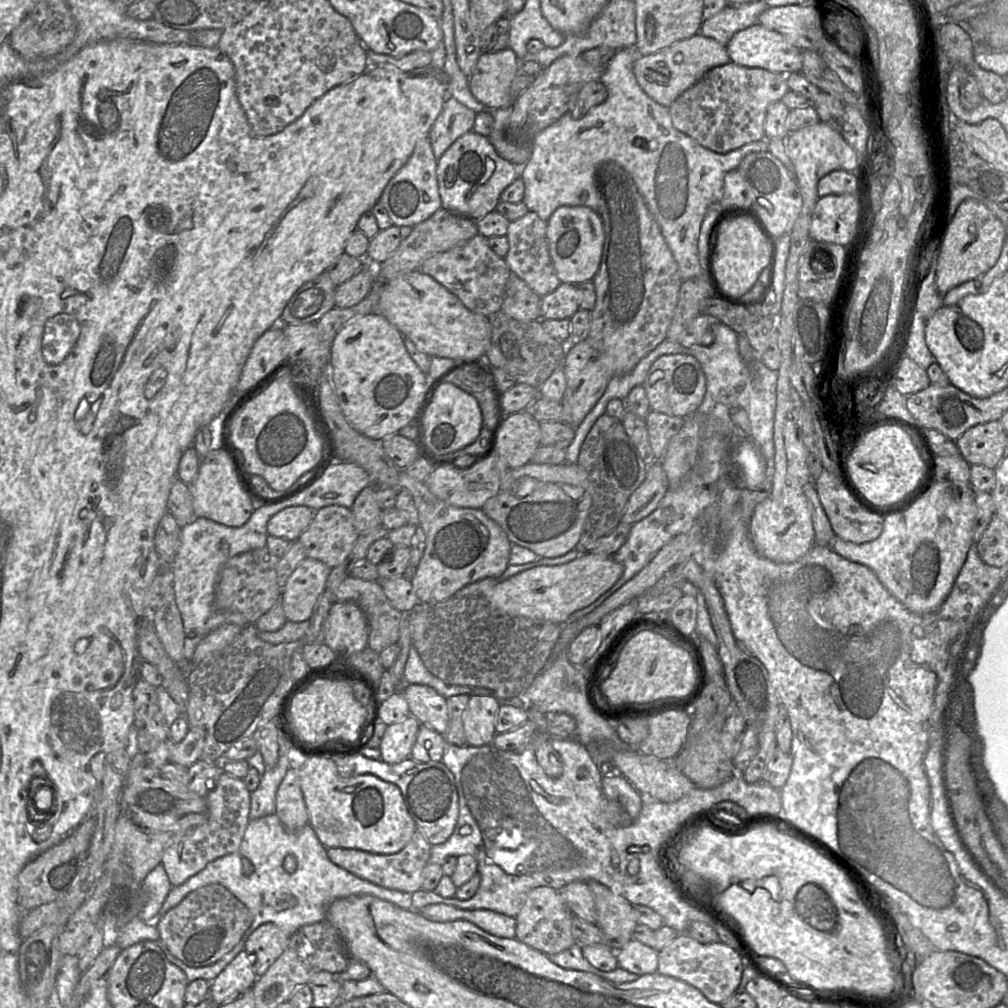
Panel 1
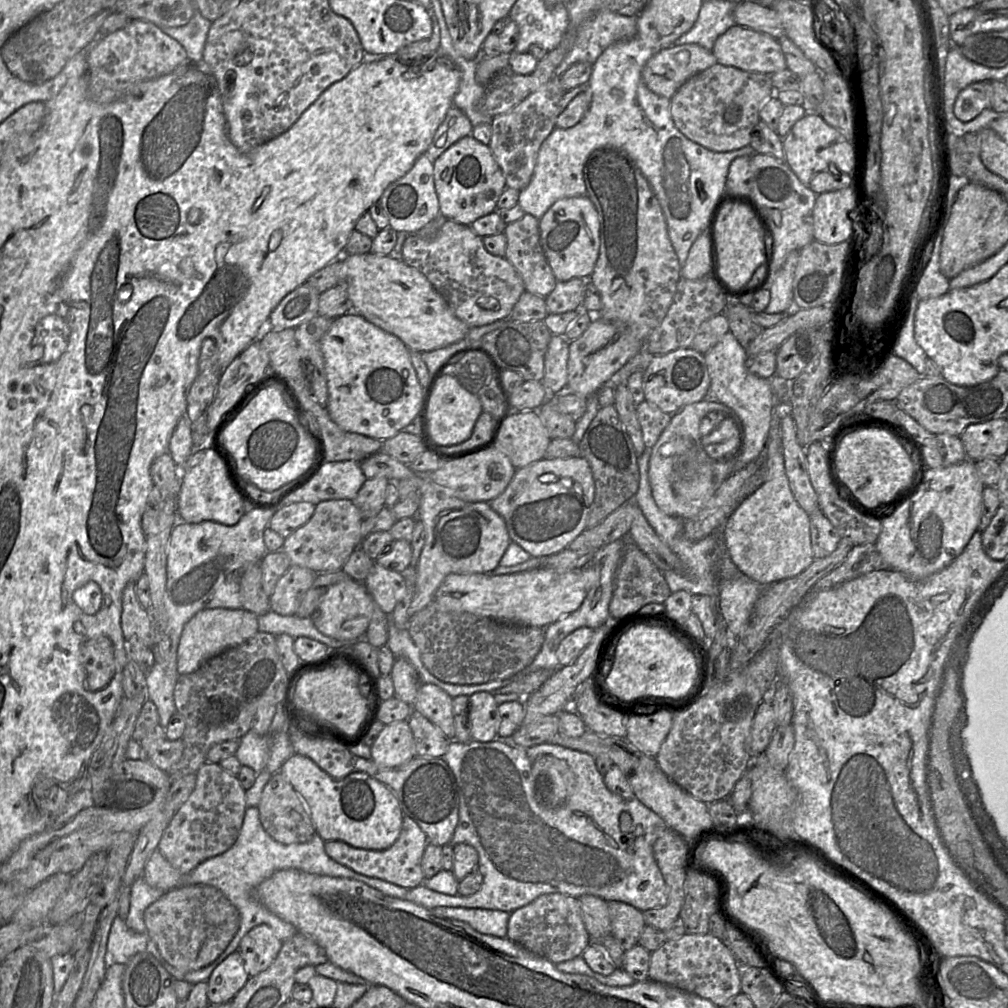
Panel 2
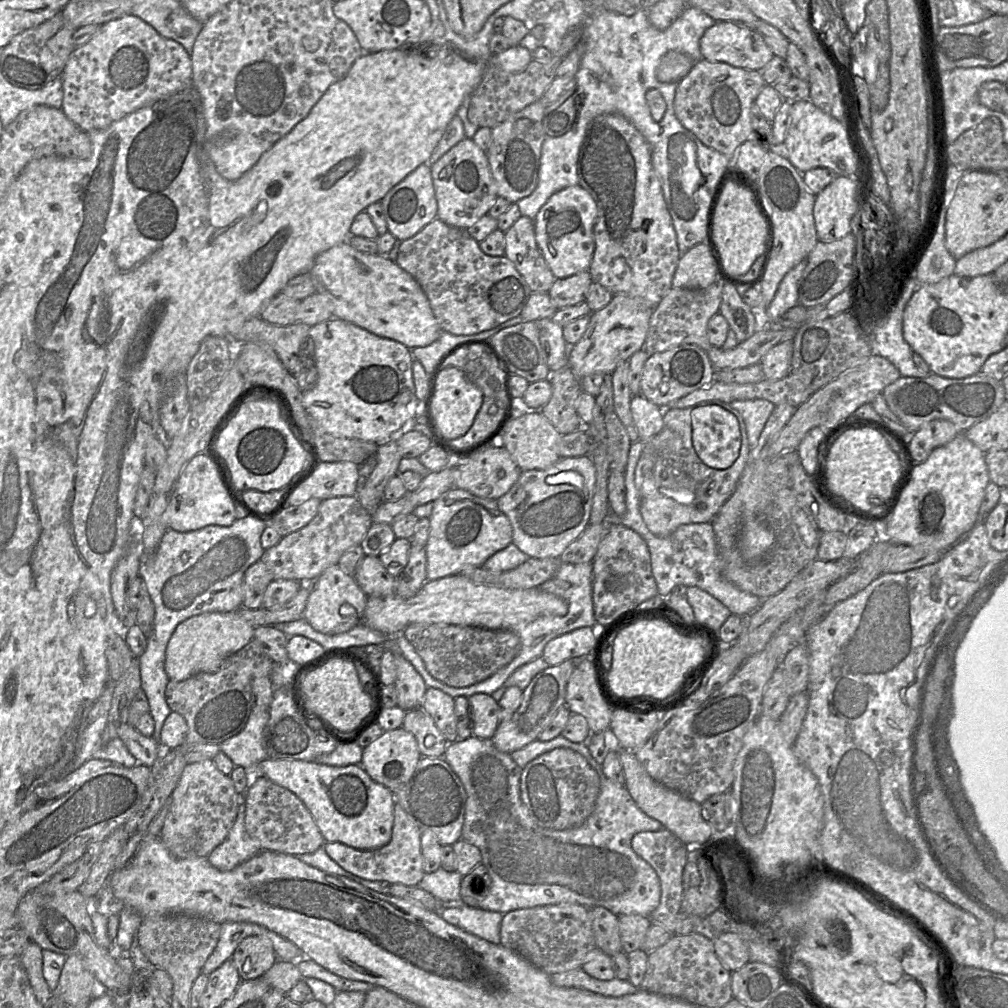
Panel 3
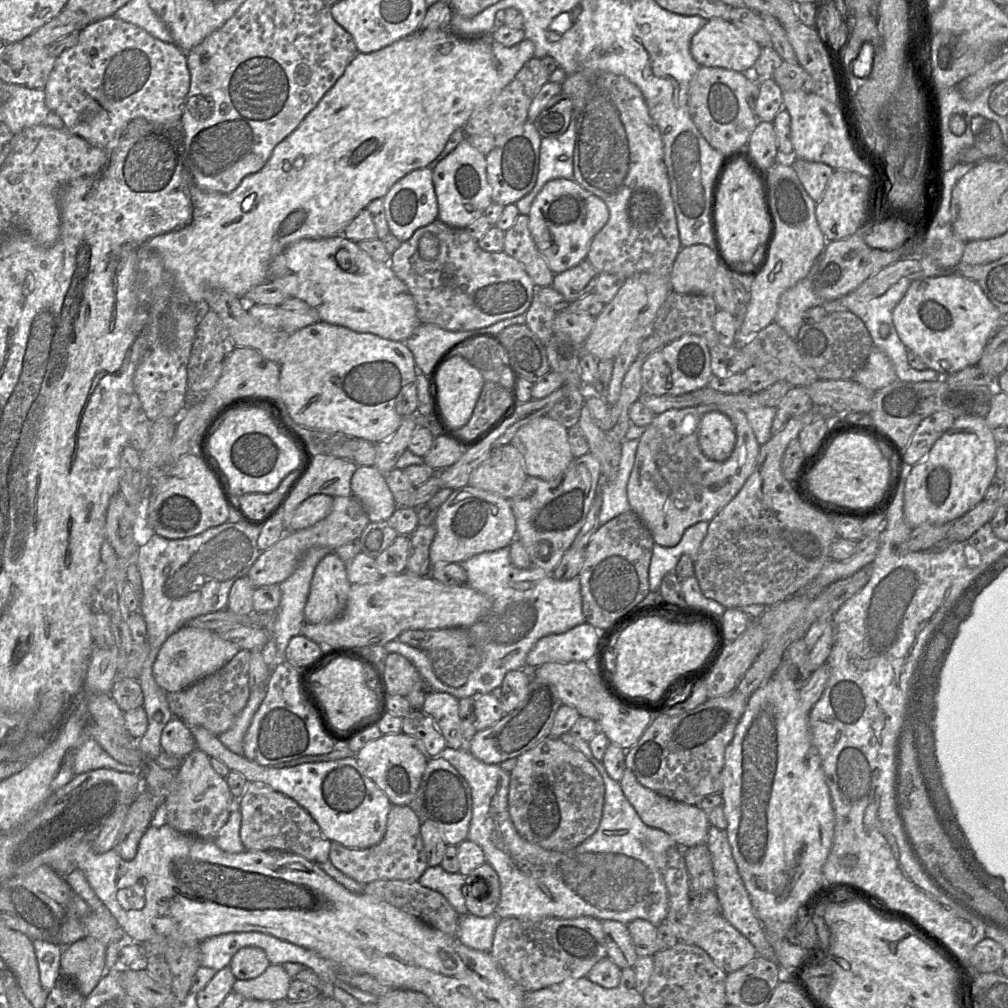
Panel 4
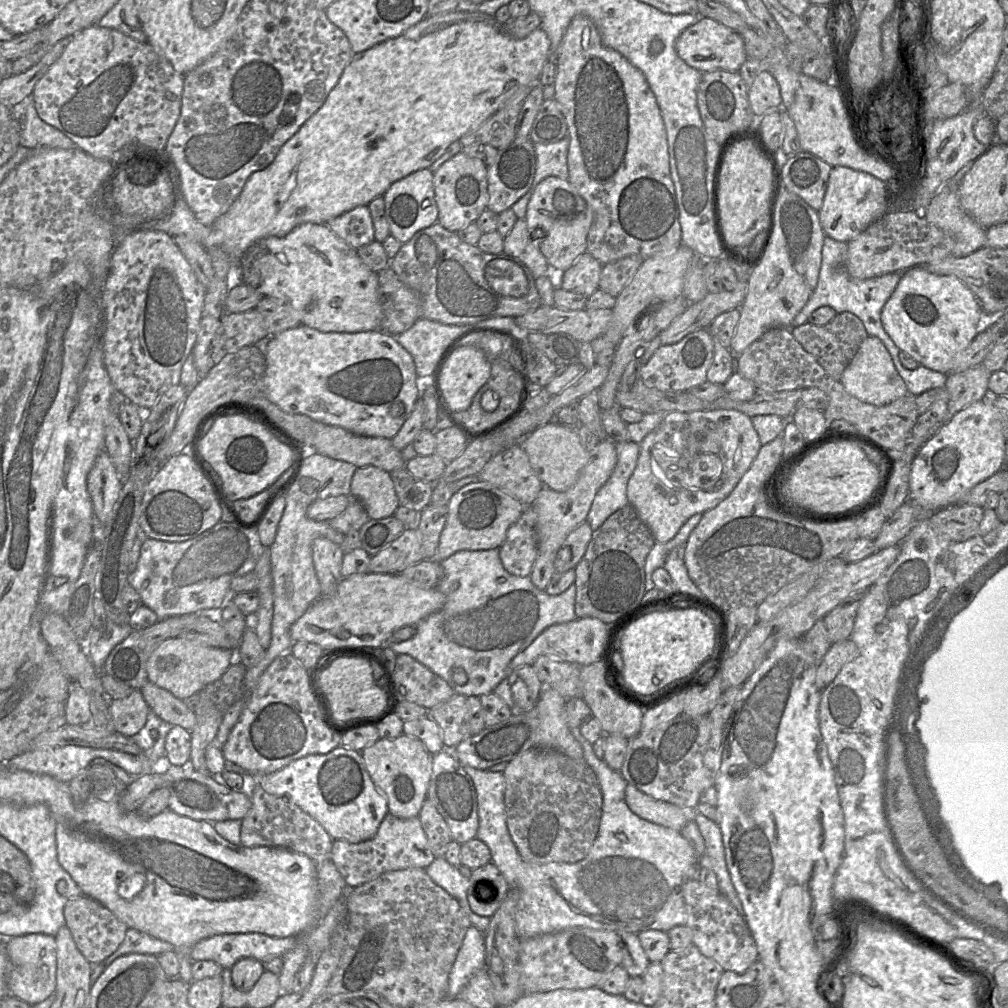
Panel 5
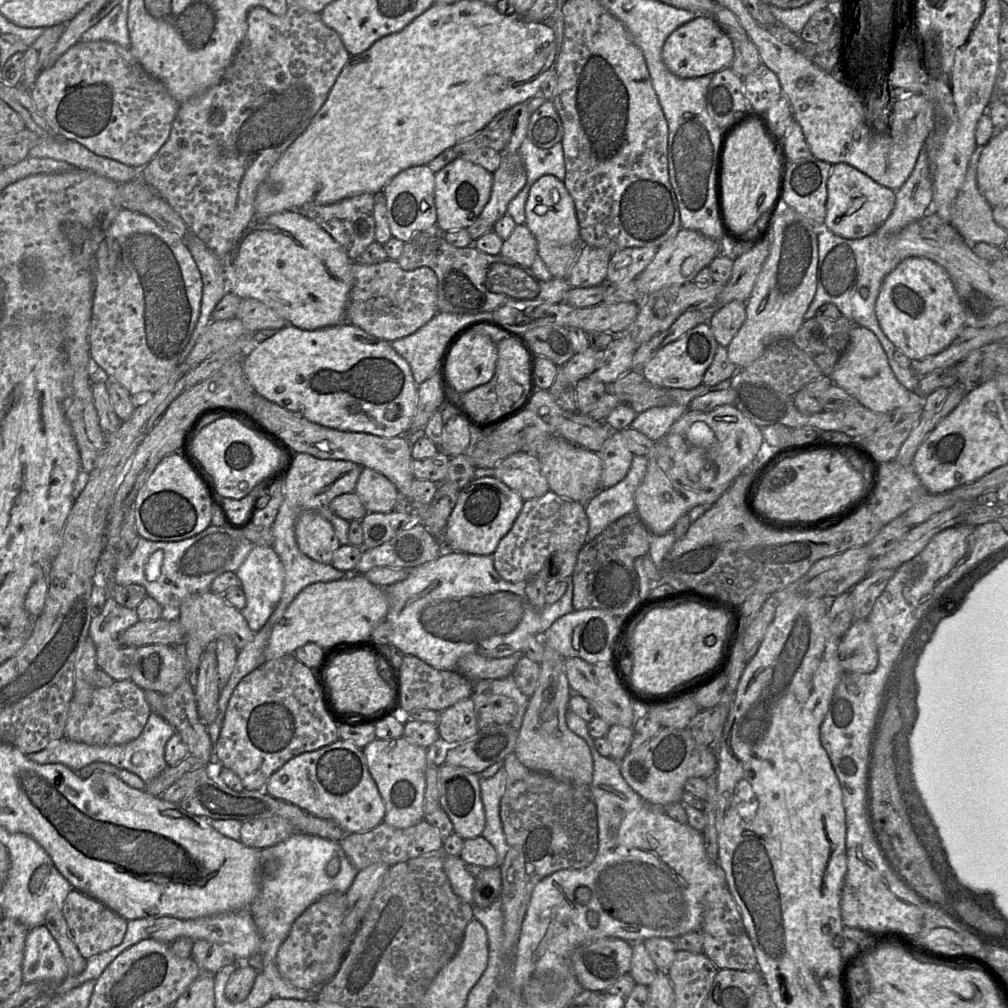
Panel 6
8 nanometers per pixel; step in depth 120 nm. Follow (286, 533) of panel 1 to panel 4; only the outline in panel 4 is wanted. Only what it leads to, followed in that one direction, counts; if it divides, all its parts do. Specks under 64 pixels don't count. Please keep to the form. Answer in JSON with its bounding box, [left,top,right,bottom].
[289,494,334,531]

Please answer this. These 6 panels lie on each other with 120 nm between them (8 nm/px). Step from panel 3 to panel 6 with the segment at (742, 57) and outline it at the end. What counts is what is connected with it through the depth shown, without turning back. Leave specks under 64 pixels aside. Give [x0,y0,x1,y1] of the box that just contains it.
[662,15,733,78]

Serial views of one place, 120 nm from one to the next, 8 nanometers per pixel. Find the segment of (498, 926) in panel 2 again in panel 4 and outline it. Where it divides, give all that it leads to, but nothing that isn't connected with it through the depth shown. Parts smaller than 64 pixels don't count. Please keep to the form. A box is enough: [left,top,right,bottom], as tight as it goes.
[457,914,498,953]

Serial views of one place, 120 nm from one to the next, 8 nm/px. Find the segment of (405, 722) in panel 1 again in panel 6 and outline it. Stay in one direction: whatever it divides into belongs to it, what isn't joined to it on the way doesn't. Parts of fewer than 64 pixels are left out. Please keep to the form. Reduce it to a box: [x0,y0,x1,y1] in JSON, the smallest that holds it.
[363,737,428,829]

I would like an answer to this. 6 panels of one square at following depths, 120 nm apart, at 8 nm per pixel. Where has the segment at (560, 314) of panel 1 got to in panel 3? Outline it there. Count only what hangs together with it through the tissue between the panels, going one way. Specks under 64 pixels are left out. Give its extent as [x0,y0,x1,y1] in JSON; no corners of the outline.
[548,271,592,309]

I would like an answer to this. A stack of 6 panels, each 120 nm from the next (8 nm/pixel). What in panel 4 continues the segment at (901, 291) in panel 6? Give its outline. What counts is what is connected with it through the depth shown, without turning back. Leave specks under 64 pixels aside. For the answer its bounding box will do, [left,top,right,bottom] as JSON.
[892,273,1003,376]

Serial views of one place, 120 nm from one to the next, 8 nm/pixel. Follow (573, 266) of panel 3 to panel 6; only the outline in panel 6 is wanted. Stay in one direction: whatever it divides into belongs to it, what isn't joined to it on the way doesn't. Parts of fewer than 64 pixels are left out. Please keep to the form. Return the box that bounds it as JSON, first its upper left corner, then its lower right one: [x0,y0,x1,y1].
[525,174,580,245]

